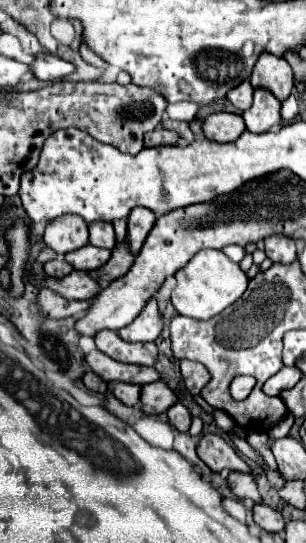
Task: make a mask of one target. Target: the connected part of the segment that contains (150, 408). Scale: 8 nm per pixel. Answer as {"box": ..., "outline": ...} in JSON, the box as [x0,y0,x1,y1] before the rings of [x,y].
{"box":[140,381,178,415],"outline":[[[164,381],[148,383],[148,385],[142,387],[142,393],[140,393],[142,411],[146,415],[160,415],[168,407],[172,407],[176,401],[178,401],[176,395],[168,389],[168,385]]]}

